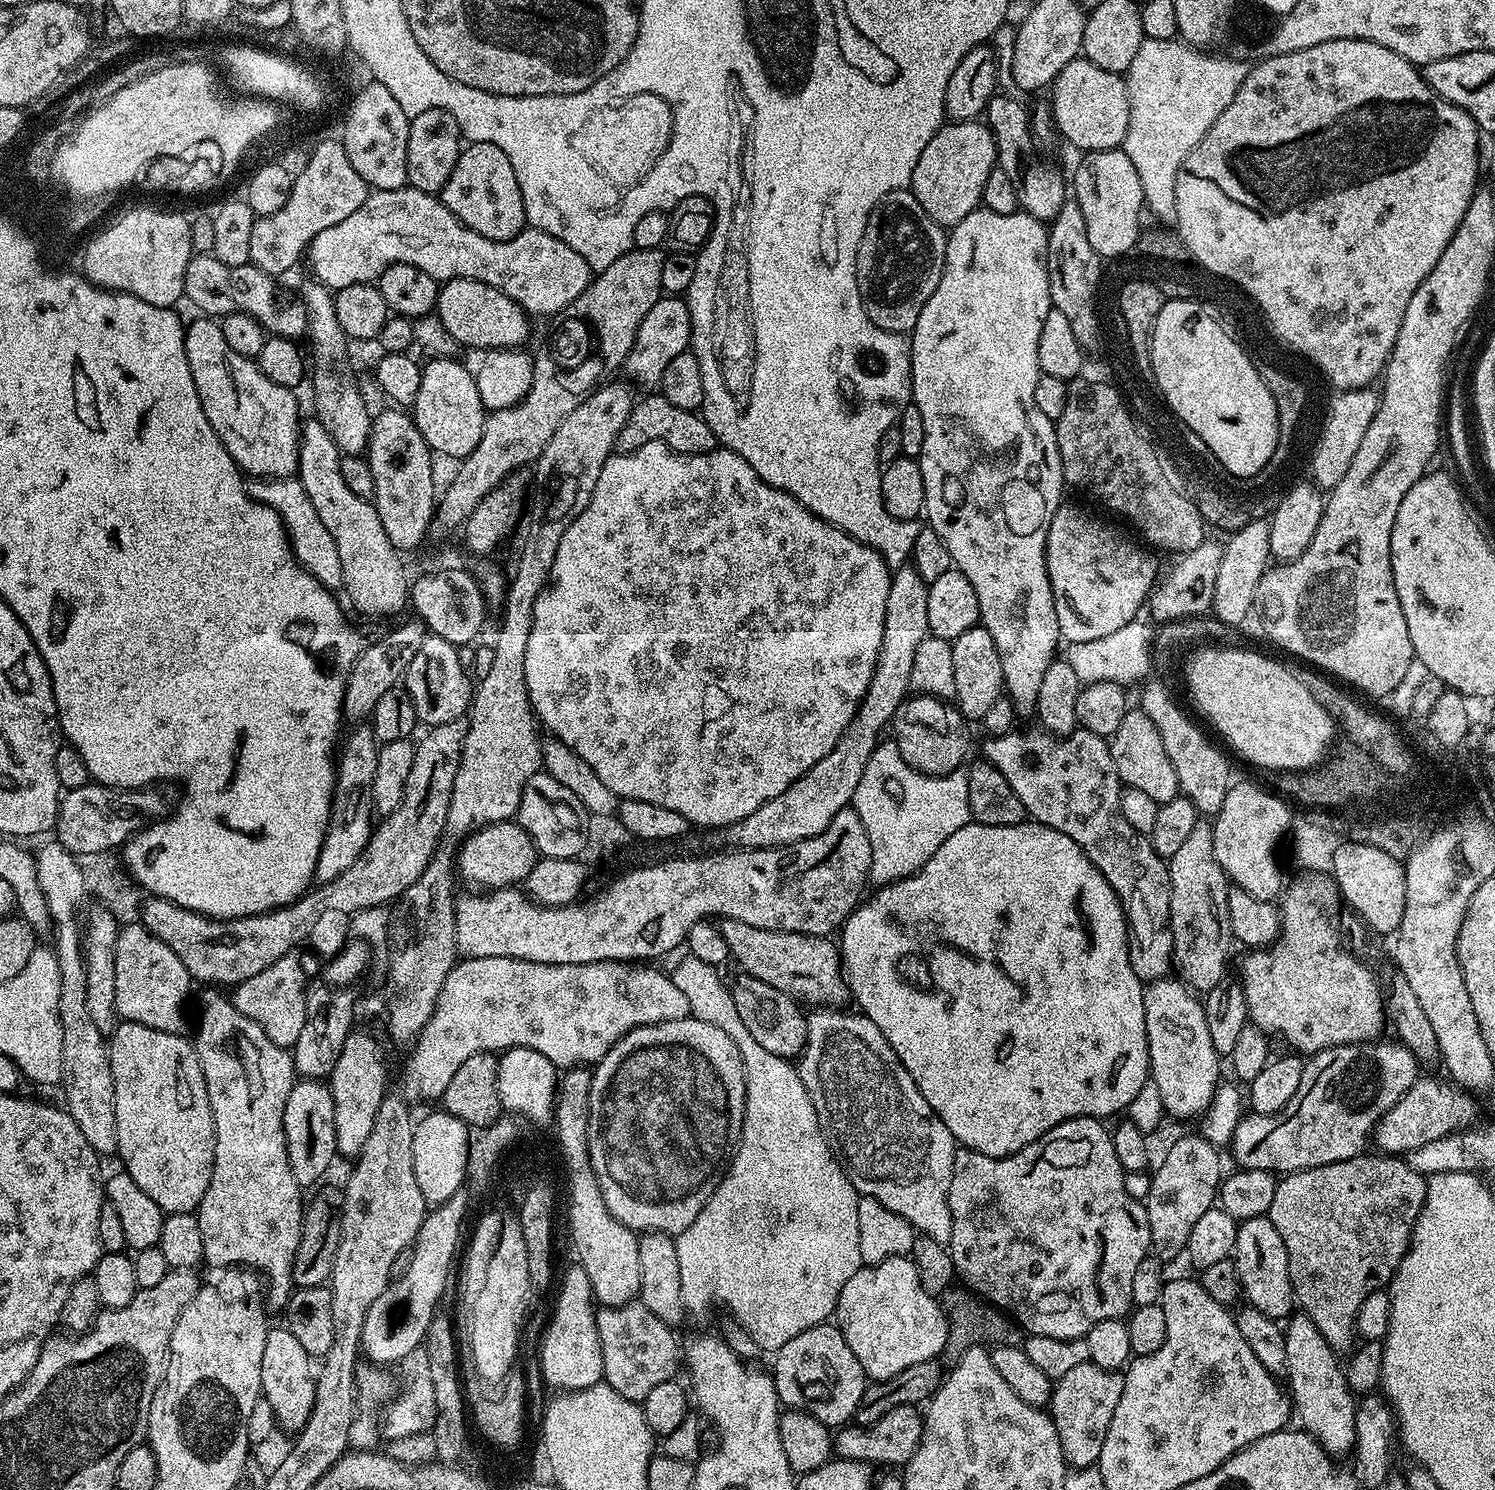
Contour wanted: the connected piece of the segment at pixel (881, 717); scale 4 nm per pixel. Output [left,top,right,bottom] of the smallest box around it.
[726,563,930,849]

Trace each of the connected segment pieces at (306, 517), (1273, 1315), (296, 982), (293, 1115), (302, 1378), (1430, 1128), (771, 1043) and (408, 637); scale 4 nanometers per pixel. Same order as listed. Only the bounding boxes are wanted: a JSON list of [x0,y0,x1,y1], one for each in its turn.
[[247,479,344,589],[1234,1215,1294,1322],[230,954,308,1049],[284,1079,337,1186],[260,1326,316,1434],[1374,1078,1476,1154],[731,973,808,1059],[344,618,426,722]]

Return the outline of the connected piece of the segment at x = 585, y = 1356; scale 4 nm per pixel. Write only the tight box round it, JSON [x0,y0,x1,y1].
[540,1266,603,1393]

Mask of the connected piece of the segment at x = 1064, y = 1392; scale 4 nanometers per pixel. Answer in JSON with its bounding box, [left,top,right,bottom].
[1050,1362,1124,1469]

